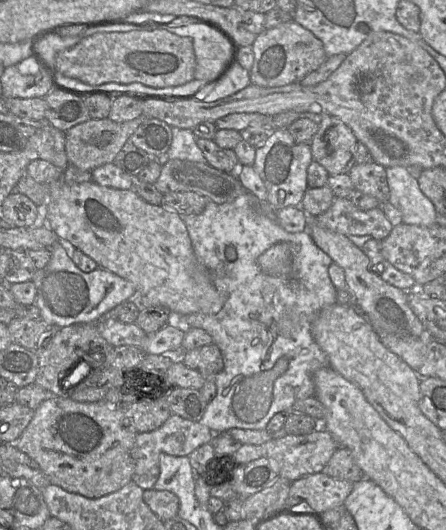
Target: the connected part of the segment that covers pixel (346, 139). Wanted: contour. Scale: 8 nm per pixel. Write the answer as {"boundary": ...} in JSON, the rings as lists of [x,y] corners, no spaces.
{"boundary":[[[326,114],[319,123],[318,130],[310,142],[313,160],[323,166],[330,176],[349,174],[351,168],[357,163],[357,142],[349,126],[338,117]]]}

